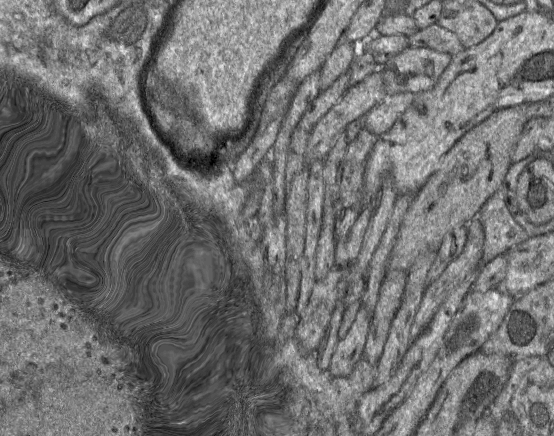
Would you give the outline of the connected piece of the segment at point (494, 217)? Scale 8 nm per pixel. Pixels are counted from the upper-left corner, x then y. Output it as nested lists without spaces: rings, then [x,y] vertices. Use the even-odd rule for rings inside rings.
[[[500,190],[486,201],[476,218],[484,230],[482,264],[505,255],[513,246],[529,238],[509,211]]]

